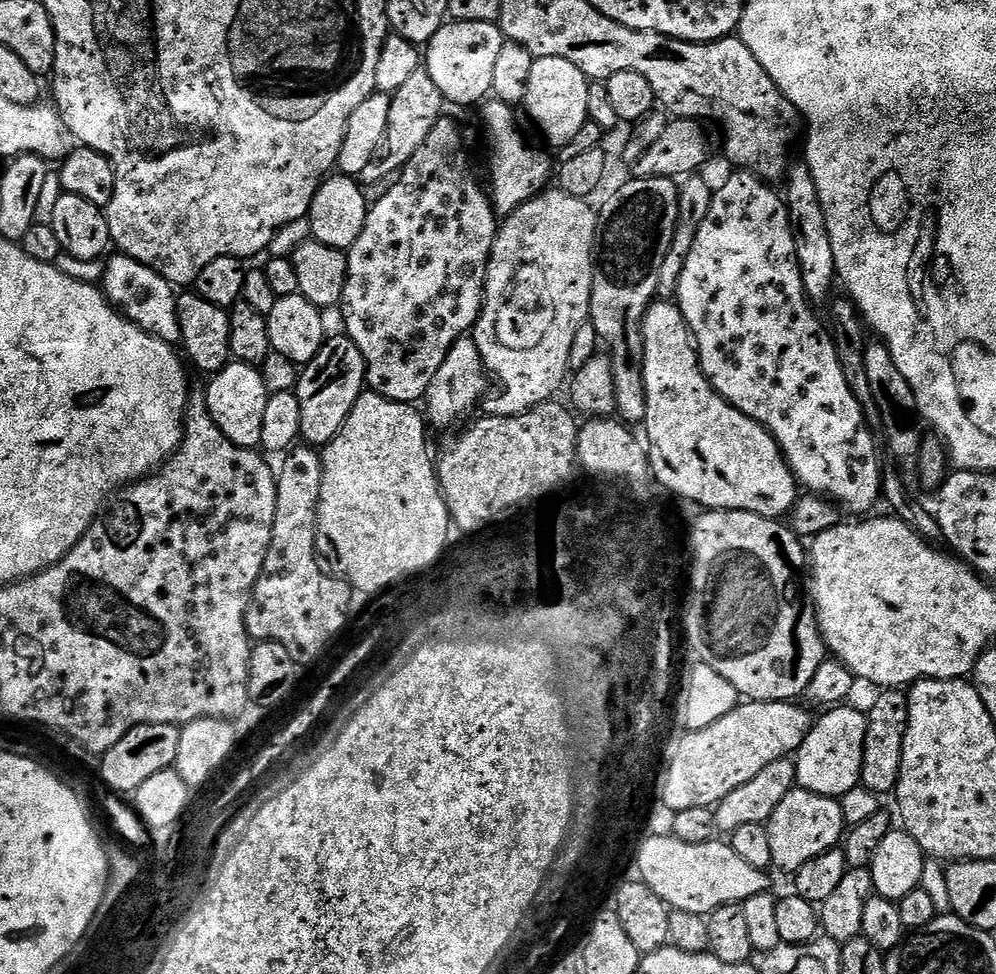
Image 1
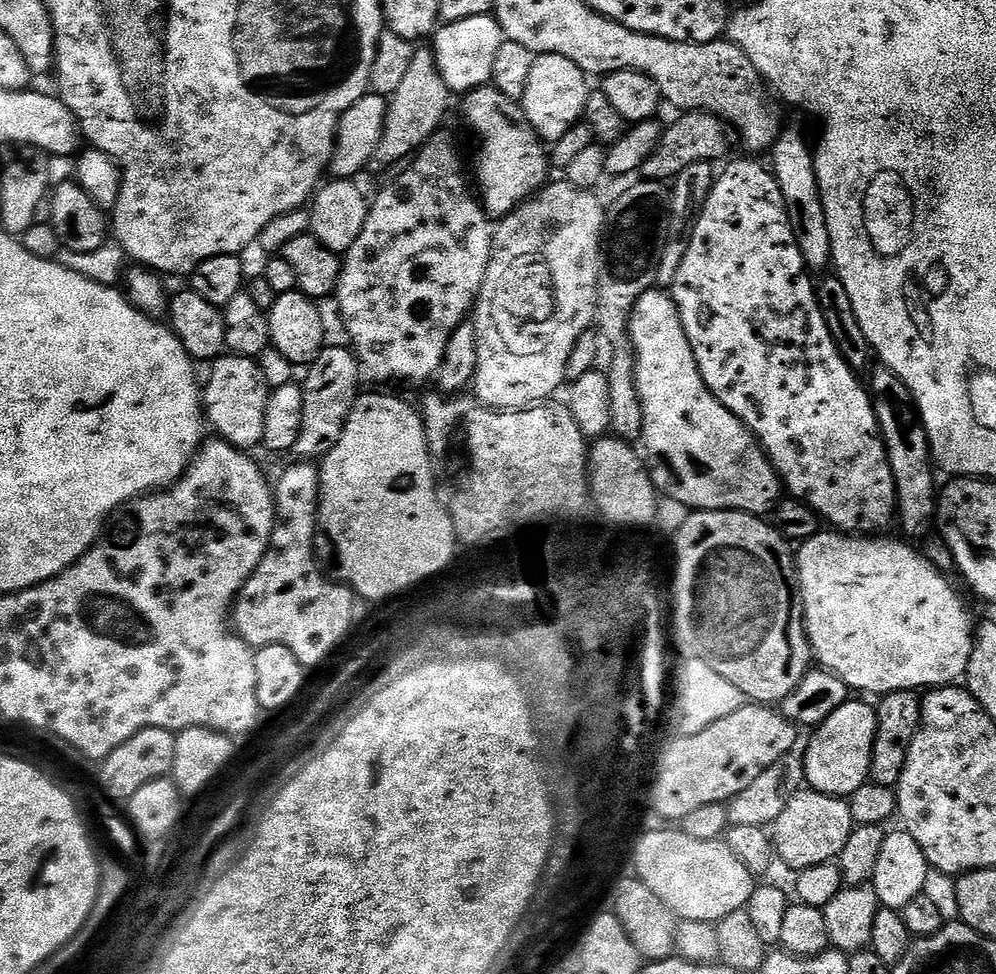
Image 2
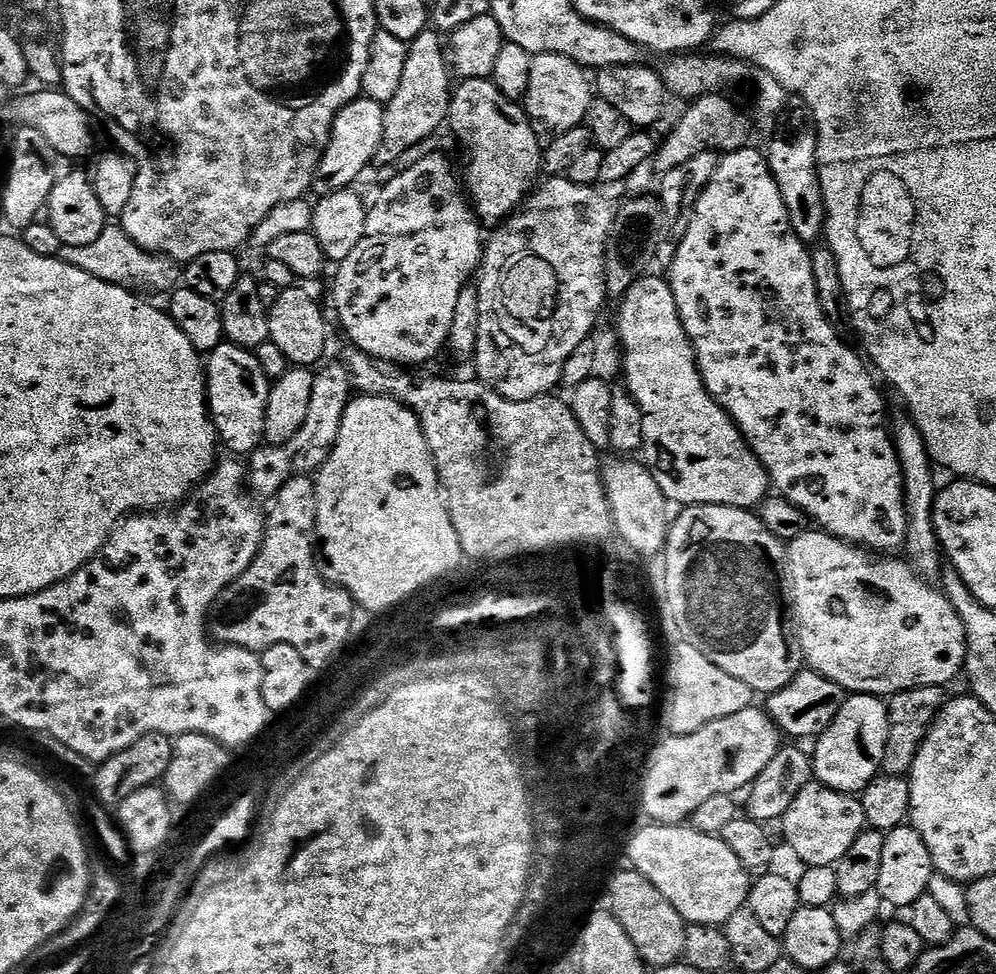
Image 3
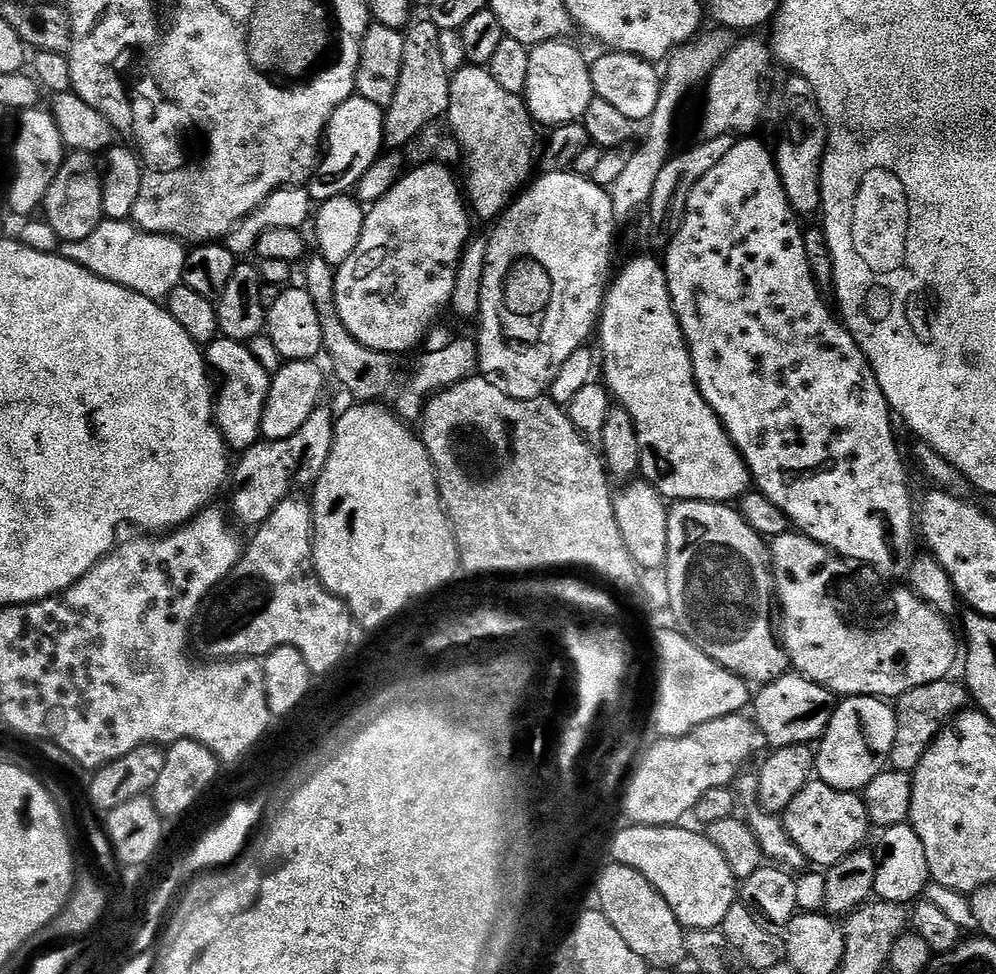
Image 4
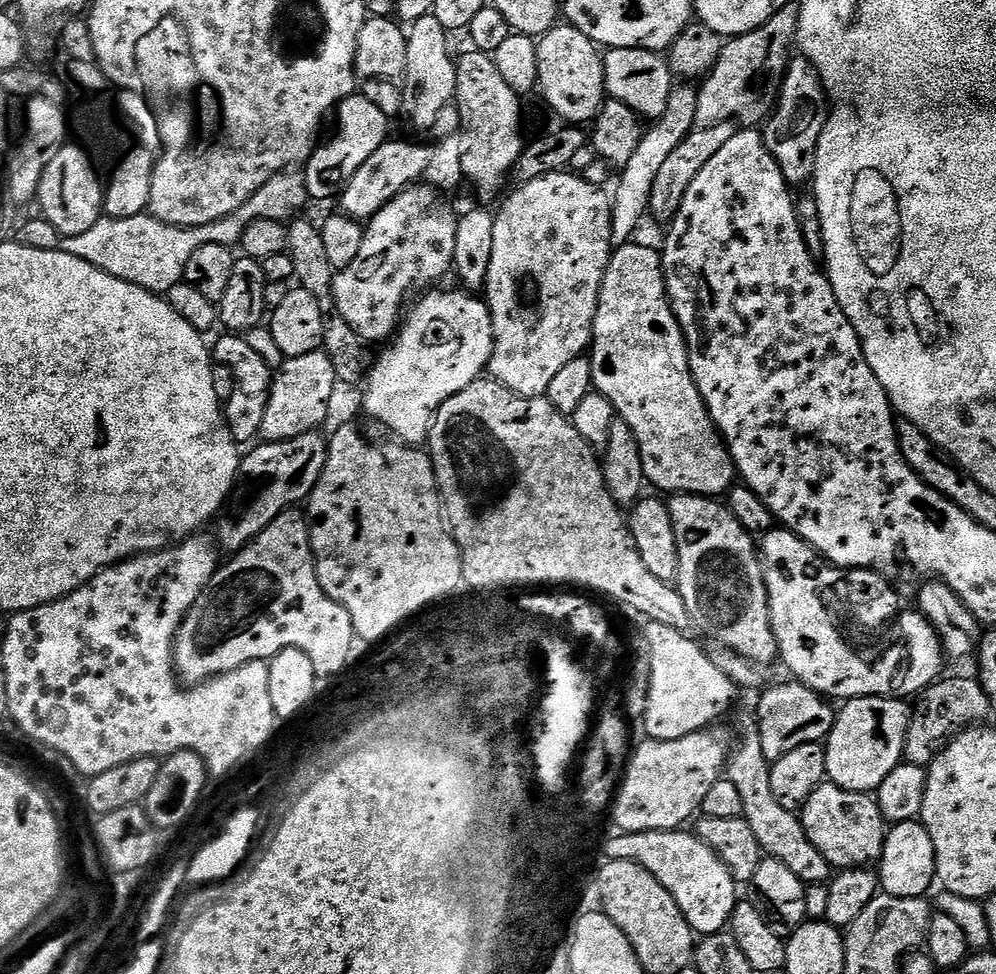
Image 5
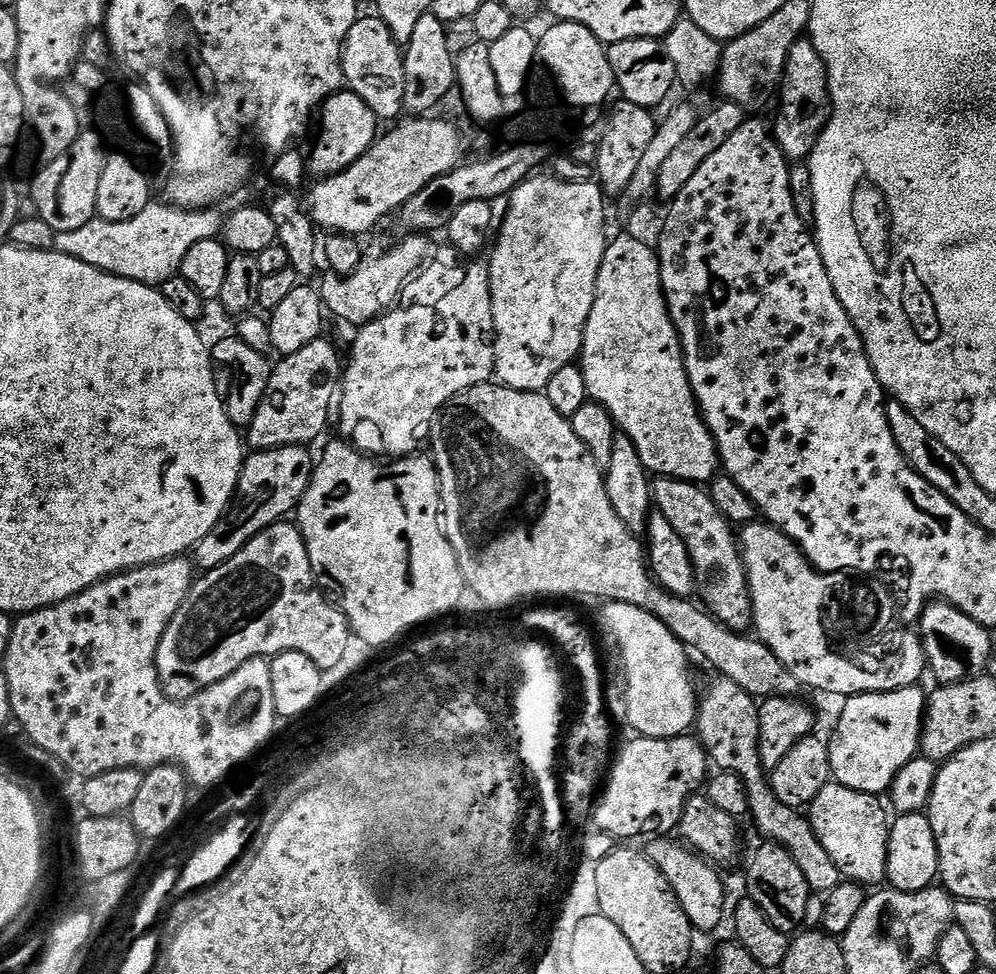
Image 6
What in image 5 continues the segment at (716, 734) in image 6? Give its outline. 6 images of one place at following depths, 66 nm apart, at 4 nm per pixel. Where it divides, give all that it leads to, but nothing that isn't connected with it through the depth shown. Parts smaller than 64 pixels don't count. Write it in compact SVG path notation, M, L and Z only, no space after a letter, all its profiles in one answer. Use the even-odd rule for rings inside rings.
M748 726L740 736L740 745L731 749L726 778L734 782L742 798L742 816L746 822L750 822L750 830L754 830L754 838L758 838L758 846L765 857L782 860L786 866L790 866L790 870L794 870L794 874L798 874L805 886L824 884L833 875L832 865L822 858L822 854L818 854L818 850L814 850L814 842L806 838L799 815L774 798L774 790L770 790L770 761L766 754L762 754L760 732L755 726Z

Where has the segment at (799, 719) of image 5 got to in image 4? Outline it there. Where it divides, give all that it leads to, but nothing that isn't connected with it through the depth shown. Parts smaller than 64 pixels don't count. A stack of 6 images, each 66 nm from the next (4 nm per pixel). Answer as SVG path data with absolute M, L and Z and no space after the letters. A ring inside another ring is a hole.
M795 670L771 680L757 692L760 693L754 696L754 719L763 743L772 750L819 741L830 726L830 718L836 713L836 693L826 690L826 686L818 686L818 682L810 682L810 678Z

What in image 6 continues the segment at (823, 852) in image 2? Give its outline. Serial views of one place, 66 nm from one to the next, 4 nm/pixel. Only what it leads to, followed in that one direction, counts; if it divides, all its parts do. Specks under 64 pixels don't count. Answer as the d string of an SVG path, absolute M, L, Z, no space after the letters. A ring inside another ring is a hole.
M830 782L826 786L822 786L822 791L819 792L818 798L814 798L814 802L809 804L806 809L808 821L812 824L812 829L818 838L818 842L822 842L823 848L826 849L826 854L830 854L830 859L834 862L834 866L838 866L840 875L845 881L855 882L865 886L880 883L880 885L883 885L885 883L888 875L888 829L890 827L890 815L888 816L889 809L886 807L886 804L886 809L884 809L884 804L882 801L883 799L881 799L880 796L866 794L865 792L859 792L858 790L850 790L850 786L842 786L841 784Z

